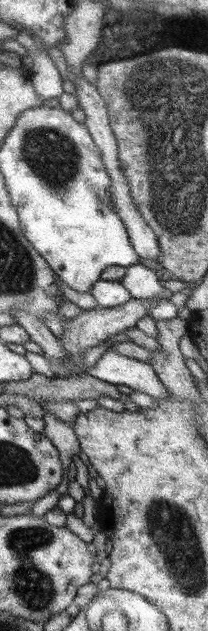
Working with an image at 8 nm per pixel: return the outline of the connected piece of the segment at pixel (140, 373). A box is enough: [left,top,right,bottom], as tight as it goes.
[92,353,168,399]

